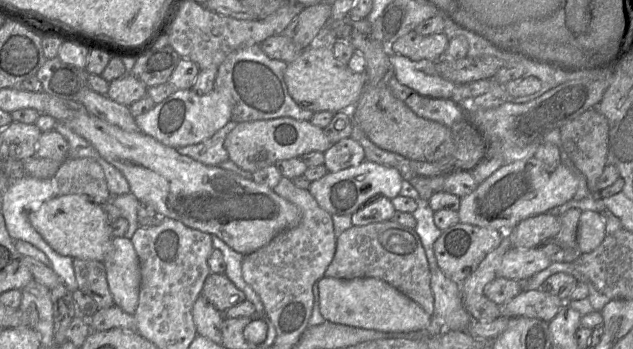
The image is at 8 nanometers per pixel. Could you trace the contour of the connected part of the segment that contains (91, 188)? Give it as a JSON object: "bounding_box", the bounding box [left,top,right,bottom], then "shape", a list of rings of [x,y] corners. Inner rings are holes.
{"bounding_box":[54,158,109,202],"shape":[[[67,158],[54,177],[58,195],[86,195],[97,202],[109,202],[104,171],[91,158]]]}

